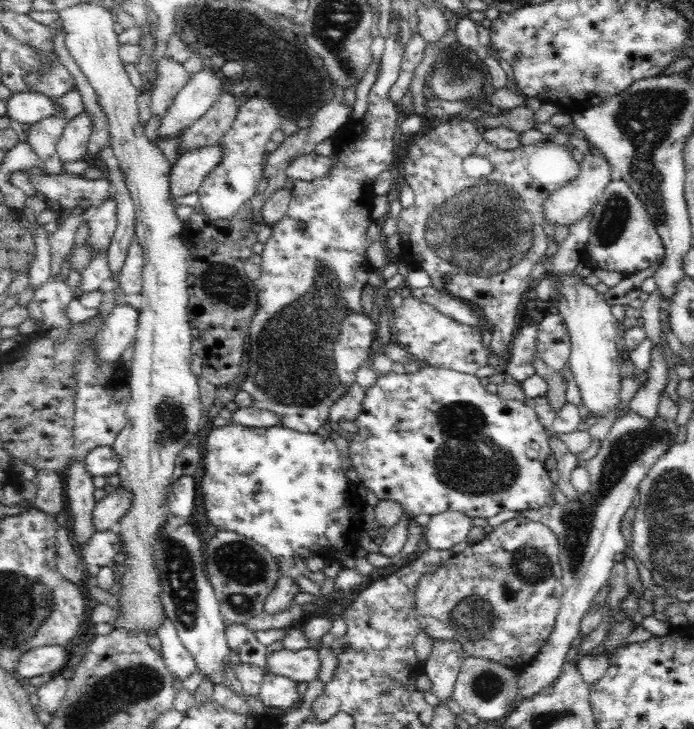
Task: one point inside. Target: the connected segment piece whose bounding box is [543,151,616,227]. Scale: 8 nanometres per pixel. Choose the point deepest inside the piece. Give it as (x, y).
(571, 203)

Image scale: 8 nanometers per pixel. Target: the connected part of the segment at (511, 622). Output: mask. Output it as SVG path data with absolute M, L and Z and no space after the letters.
M512 517L462 552L454 554L438 570L422 574L414 601L421 632L434 642L456 640L467 657L486 658L507 668L525 668L545 646L560 612L564 594L559 561L559 539L544 523L526 517Z

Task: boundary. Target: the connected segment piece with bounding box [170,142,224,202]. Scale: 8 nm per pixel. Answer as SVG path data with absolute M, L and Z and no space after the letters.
M202 146L180 155L171 167L170 195L173 202L182 196L197 192L206 176L224 159L223 146Z

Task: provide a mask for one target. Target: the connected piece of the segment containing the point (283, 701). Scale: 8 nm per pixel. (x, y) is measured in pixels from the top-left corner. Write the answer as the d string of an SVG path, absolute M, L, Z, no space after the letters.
M268 672L264 676L258 698L266 706L267 712L270 708L280 708L287 713L300 704L302 696L298 694L294 680Z

